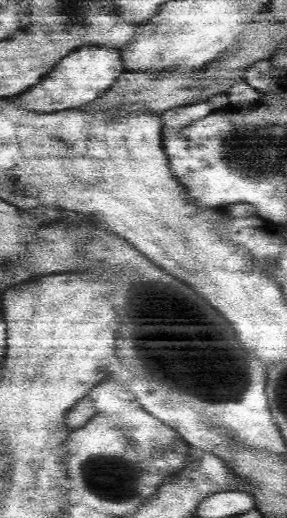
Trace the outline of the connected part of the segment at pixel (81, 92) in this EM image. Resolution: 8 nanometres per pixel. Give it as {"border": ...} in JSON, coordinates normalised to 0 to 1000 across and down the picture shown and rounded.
{"border":[[[286,89],[230,104],[136,158],[77,178],[56,195],[80,208],[132,218],[181,218],[272,208],[348,187],[432,141],[422,98],[387,89]]]}

